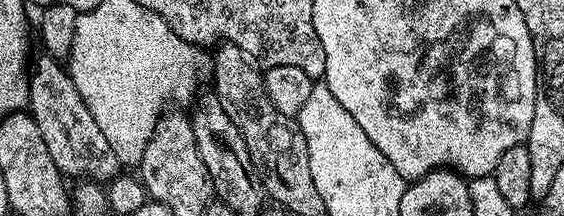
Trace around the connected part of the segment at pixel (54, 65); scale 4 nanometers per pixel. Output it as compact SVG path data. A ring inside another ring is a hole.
M42 53L40 57L31 66L27 112L33 117L35 124L39 124L43 144L47 144L51 160L55 160L55 168L59 168L65 176L81 174L77 176L102 184L108 183L122 169L121 162L115 152L111 152L111 144L107 144L99 124L95 124L91 108L83 104L83 96L79 96L68 69L50 54Z

